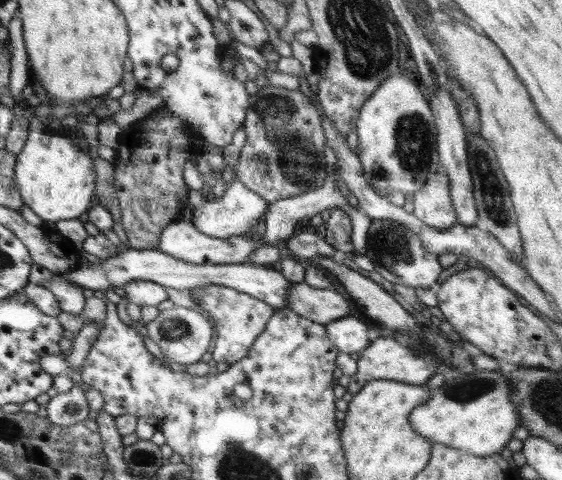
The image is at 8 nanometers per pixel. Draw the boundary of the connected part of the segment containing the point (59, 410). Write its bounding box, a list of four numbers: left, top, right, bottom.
[45,384,90,426]

